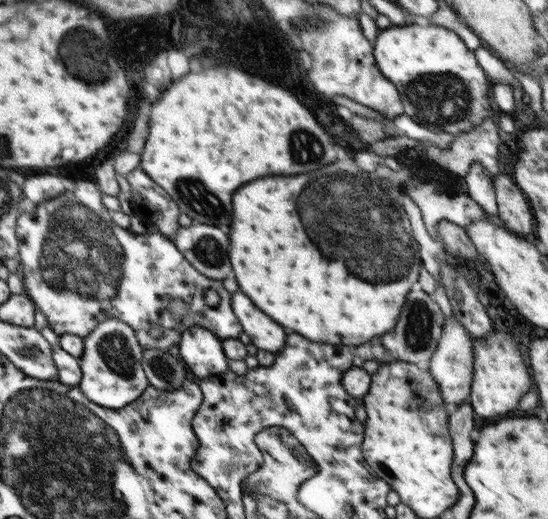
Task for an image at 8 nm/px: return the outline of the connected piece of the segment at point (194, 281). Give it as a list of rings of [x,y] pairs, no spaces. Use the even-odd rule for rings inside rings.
[[[75,181],[74,187],[71,190],[62,192],[62,195],[58,195],[58,197],[54,197],[54,199],[44,201],[42,205],[26,207],[26,211],[24,211],[24,213],[22,212],[22,215],[20,214],[19,216],[16,223],[16,234],[20,241],[18,257],[19,264],[22,265],[22,275],[24,275],[24,293],[26,293],[33,301],[35,307],[46,316],[47,325],[52,328],[54,333],[58,334],[58,336],[71,334],[84,339],[99,323],[102,323],[108,318],[118,318],[124,323],[127,323],[128,326],[134,328],[136,339],[138,339],[138,343],[143,349],[163,349],[164,351],[167,351],[175,350],[177,344],[180,342],[182,333],[185,333],[186,329],[190,329],[194,326],[208,329],[208,331],[214,333],[214,335],[222,341],[238,338],[243,332],[242,327],[240,327],[240,322],[236,319],[236,314],[233,312],[231,306],[231,294],[224,288],[222,280],[210,279],[196,271],[196,269],[194,269],[194,267],[192,267],[192,265],[184,258],[184,254],[175,246],[175,243],[164,235],[161,235],[159,232],[150,230],[147,234],[136,234],[129,231],[128,228],[122,229],[122,227],[118,227],[118,225],[112,221],[108,209],[104,207],[99,186],[95,183],[91,181]],[[208,289],[215,289],[221,297],[220,304],[214,308],[209,307],[204,302],[204,294]],[[174,298],[183,299],[188,304],[187,314],[183,315],[183,317],[176,317],[168,311],[168,304],[171,302],[171,299]],[[154,325],[160,325],[160,327],[162,327],[163,336],[159,339],[153,339],[150,336],[149,331]]]

